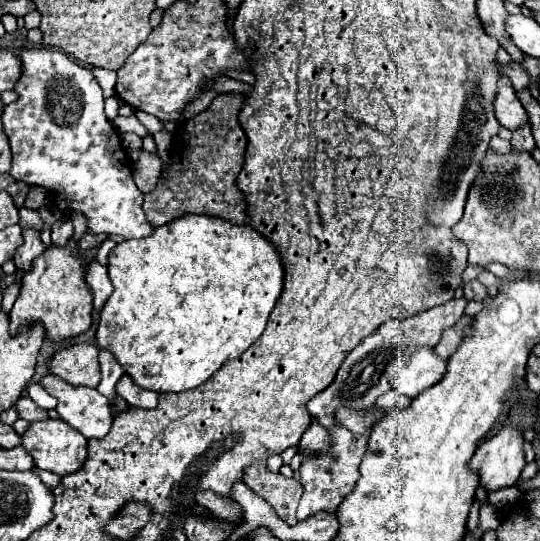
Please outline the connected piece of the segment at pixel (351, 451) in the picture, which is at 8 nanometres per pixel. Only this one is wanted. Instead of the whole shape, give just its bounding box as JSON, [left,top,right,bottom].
[296,425,368,521]

